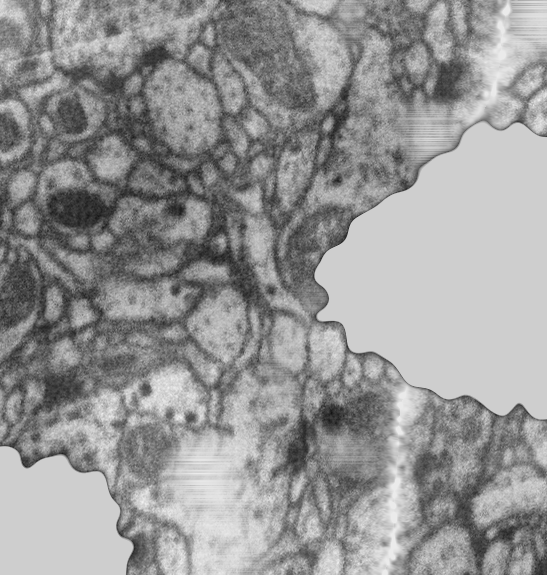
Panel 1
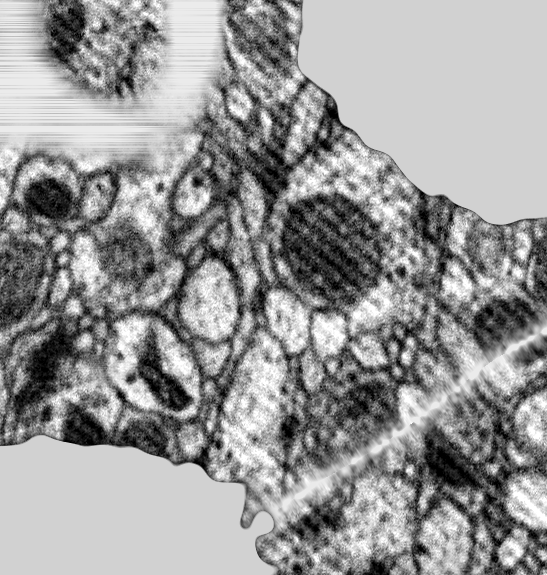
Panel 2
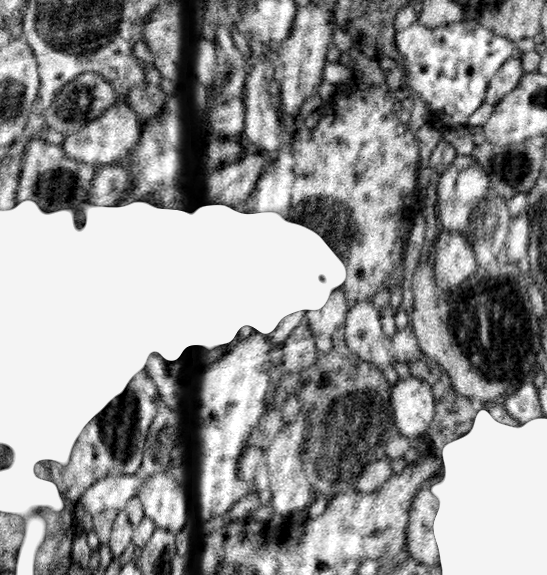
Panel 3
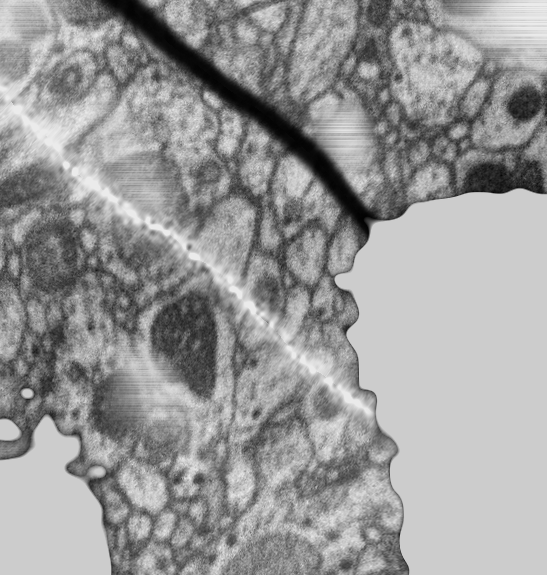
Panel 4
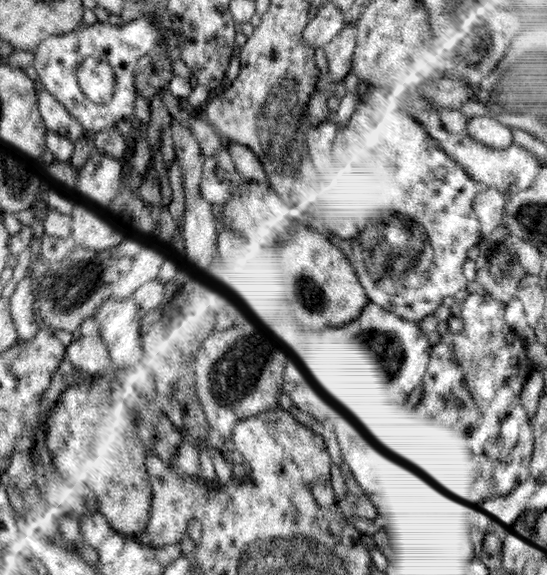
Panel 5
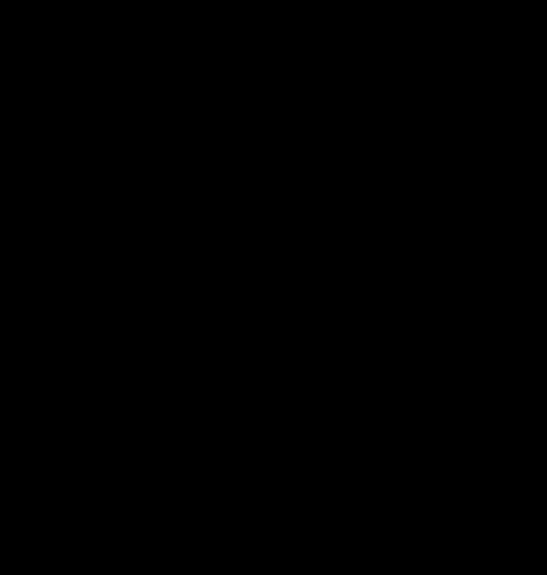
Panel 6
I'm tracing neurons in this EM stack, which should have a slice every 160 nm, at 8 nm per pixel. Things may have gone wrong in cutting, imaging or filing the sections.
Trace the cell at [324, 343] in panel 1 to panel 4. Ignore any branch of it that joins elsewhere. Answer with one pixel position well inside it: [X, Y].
[343, 258]

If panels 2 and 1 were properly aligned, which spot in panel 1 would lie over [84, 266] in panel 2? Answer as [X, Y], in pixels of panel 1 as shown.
[89, 272]

